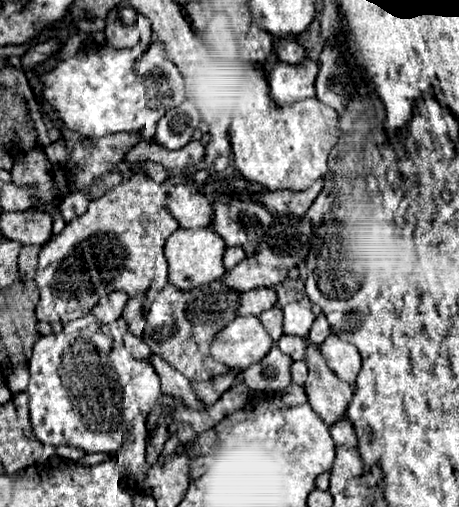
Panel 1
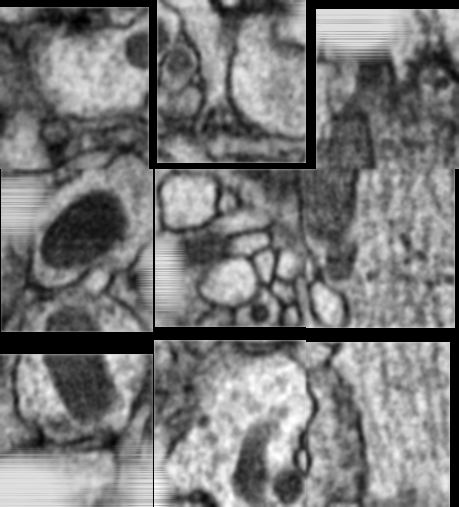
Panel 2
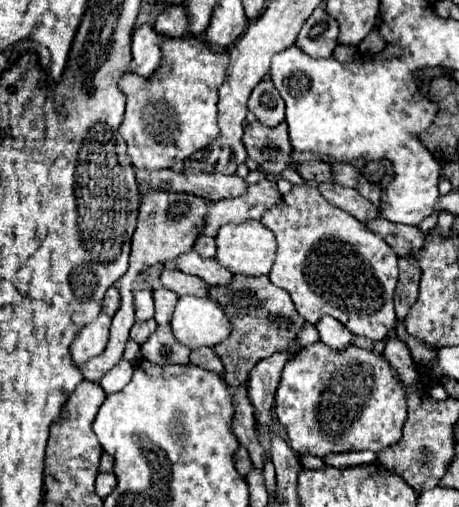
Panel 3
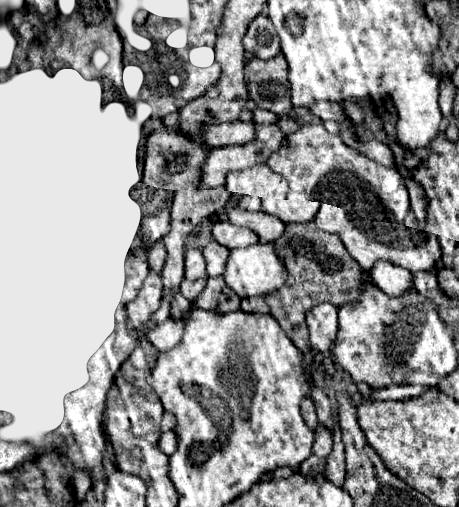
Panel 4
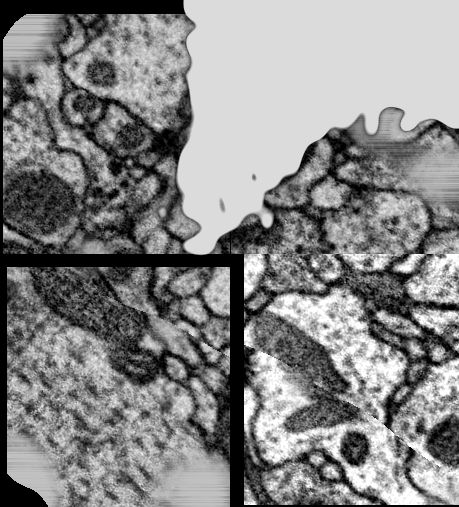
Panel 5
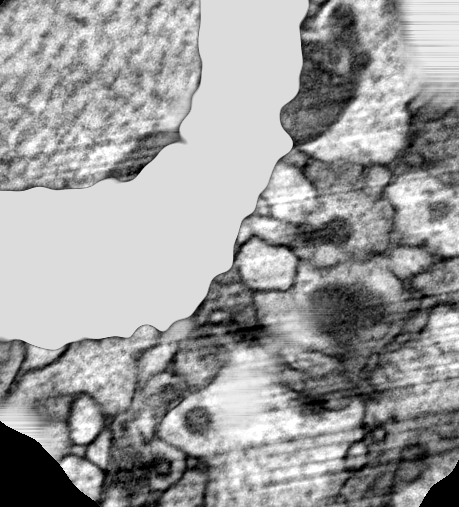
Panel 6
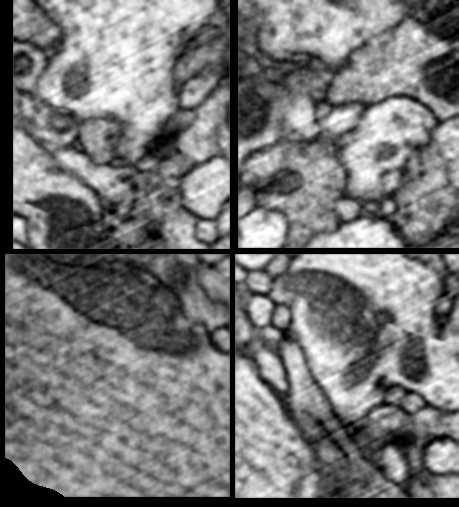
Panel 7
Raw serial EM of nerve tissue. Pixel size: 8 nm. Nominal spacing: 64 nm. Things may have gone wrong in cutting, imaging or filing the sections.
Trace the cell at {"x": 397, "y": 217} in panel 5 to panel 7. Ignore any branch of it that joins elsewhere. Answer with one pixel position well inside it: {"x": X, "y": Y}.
{"x": 389, "y": 132}

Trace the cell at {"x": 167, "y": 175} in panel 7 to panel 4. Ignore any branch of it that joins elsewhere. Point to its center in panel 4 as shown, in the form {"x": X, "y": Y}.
{"x": 215, "y": 135}

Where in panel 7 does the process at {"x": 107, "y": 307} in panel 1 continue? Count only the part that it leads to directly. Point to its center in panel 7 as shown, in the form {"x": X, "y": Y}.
{"x": 343, "y": 118}

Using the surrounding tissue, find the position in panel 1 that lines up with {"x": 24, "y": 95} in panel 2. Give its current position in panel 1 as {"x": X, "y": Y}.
{"x": 33, "y": 118}

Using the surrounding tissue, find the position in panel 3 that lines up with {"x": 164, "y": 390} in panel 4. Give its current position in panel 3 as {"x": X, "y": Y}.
{"x": 104, "y": 431}

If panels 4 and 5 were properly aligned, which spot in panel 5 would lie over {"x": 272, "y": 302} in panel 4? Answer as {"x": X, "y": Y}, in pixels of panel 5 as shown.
{"x": 273, "y": 285}

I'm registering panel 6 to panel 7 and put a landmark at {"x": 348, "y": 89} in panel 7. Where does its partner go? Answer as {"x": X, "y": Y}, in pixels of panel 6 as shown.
{"x": 437, "y": 282}

